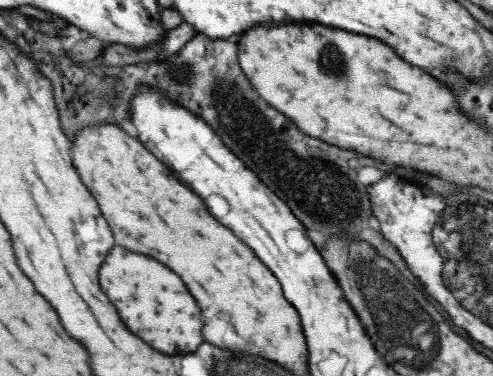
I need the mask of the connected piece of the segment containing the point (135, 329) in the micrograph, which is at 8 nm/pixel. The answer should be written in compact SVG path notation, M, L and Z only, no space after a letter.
M114 246L98 270L98 284L102 294L106 294L110 304L120 314L122 324L134 336L142 338L150 348L168 356L176 356L194 352L202 342L202 320L196 302L186 292L180 278L160 262L144 254L132 254L120 246Z

